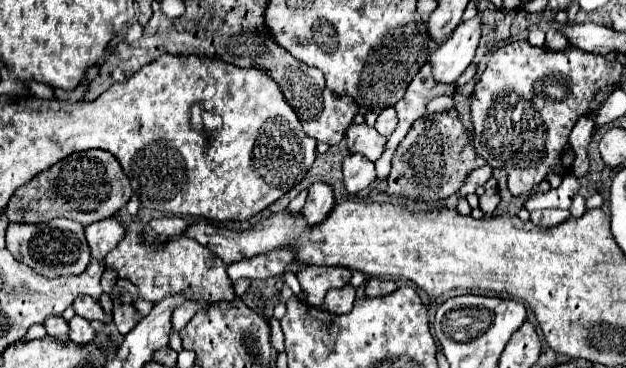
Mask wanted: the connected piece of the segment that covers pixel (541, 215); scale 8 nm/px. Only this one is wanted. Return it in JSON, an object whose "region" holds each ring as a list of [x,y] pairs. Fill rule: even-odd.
{"region":[[[541,209],[541,211],[531,213],[531,221],[541,227],[555,227],[555,225],[567,221],[569,217],[571,217],[571,213],[563,211],[563,209]]]}

